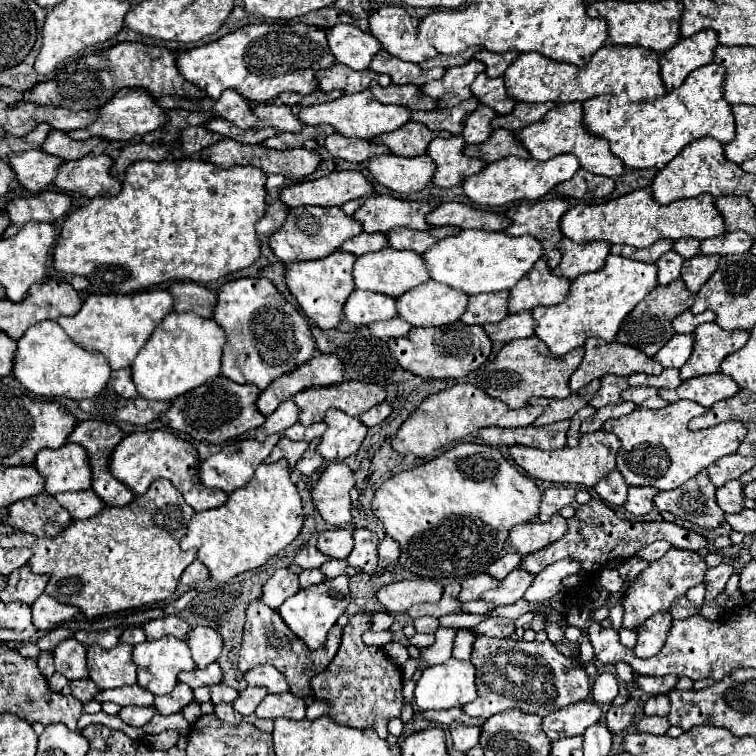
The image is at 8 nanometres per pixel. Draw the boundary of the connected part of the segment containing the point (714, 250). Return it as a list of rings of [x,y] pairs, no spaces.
[[[729,231],[721,237],[713,237],[701,243],[701,251],[705,255],[737,255],[747,253],[755,239],[743,231]]]

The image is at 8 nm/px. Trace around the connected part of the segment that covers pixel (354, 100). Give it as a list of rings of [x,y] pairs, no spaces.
[[[369,89],[361,91],[361,93],[351,93],[351,95],[343,95],[337,101],[331,103],[321,103],[321,105],[311,105],[311,107],[303,107],[299,111],[299,119],[305,125],[321,125],[321,123],[329,123],[333,125],[341,135],[345,137],[361,137],[361,139],[373,139],[377,135],[395,131],[399,127],[403,127],[405,123],[411,121],[411,111],[409,107],[399,107],[399,105],[383,105],[379,103]]]

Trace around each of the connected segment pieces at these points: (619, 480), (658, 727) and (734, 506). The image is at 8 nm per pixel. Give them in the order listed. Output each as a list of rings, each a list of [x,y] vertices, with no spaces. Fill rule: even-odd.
[[[617,469],[599,481],[599,485],[595,485],[595,491],[603,501],[607,501],[613,507],[621,507],[627,499],[627,483]]]
[[[643,717],[637,723],[637,731],[641,733],[651,733],[651,735],[665,735],[669,729],[669,721],[667,717]]]
[[[733,479],[731,483],[725,483],[723,487],[717,489],[717,503],[725,513],[739,513],[743,511],[743,485],[739,479]]]

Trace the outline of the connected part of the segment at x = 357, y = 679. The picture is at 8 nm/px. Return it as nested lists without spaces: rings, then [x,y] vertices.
[[[355,613],[349,617],[349,623],[343,627],[343,637],[335,659],[325,671],[311,679],[311,689],[315,701],[329,703],[329,717],[339,725],[351,727],[375,727],[379,737],[387,737],[387,723],[401,715],[403,707],[403,679],[401,669],[383,653],[381,647],[365,645],[361,635],[371,629],[373,613]]]

